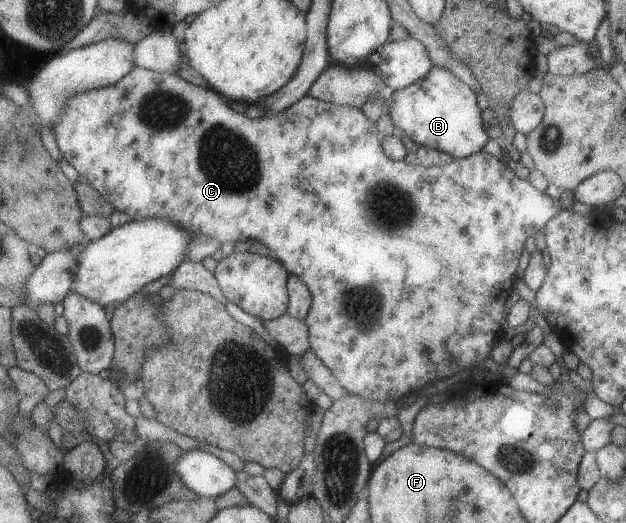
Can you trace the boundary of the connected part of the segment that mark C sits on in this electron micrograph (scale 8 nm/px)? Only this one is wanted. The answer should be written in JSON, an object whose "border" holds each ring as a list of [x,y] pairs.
{"border":[[[136,66],[117,84],[72,96],[64,106],[54,132],[59,150],[67,162],[131,220],[163,217],[200,238],[211,236],[221,244],[231,240],[260,240],[276,252],[275,257],[287,267],[288,274],[297,275],[312,294],[313,301],[305,318],[310,349],[349,395],[368,401],[399,402],[403,396],[428,388],[439,378],[463,369],[473,373],[476,382],[485,381],[488,370],[485,360],[508,327],[503,304],[517,280],[517,260],[524,249],[523,243],[542,229],[548,220],[565,210],[561,204],[563,200],[551,199],[547,193],[533,188],[527,179],[519,179],[505,161],[483,152],[462,159],[454,158],[442,167],[425,168],[419,162],[412,165],[404,160],[392,161],[383,152],[381,135],[375,126],[375,121],[367,119],[360,108],[319,101],[307,94],[281,114],[252,119],[235,112],[228,99],[211,86],[203,88],[176,74]]]}

